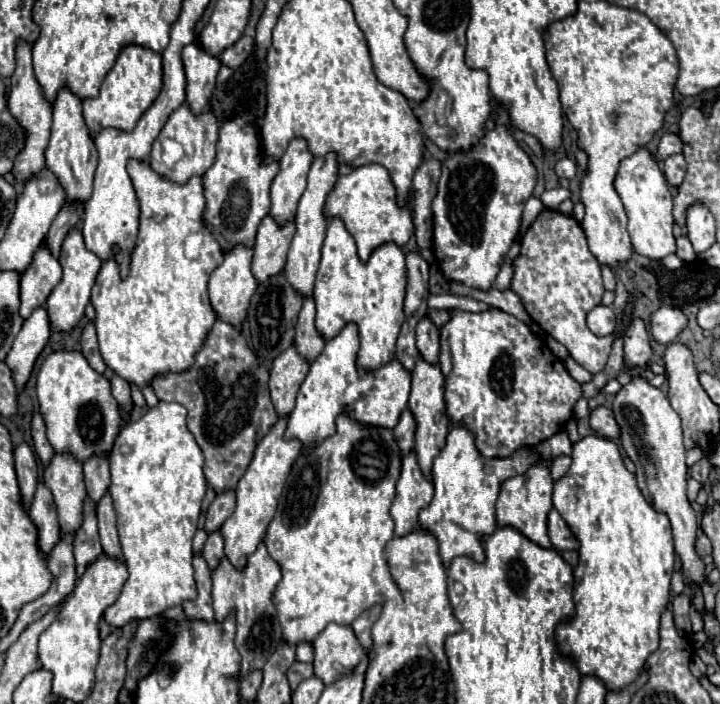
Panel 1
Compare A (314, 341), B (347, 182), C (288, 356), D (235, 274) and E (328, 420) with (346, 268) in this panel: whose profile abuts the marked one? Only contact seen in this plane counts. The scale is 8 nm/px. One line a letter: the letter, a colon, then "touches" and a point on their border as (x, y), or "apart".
A: touches (314, 318)
B: touches (355, 241)
C: apart
D: apart
E: touches (359, 347)

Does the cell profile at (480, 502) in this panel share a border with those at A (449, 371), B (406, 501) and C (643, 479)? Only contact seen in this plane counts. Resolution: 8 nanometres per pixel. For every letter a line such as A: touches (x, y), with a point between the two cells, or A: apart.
A: touches (478, 447)
B: touches (428, 502)
C: apart

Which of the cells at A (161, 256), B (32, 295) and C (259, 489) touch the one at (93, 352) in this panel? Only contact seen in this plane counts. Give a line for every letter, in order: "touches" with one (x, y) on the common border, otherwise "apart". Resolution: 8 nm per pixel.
A: touches (98, 345)
B: apart
C: apart

